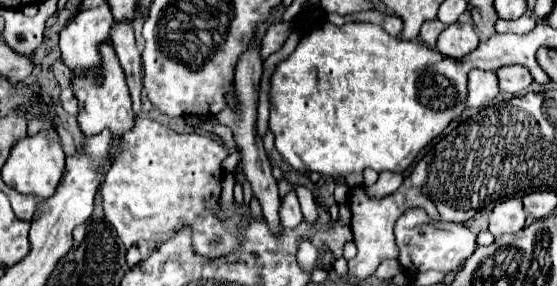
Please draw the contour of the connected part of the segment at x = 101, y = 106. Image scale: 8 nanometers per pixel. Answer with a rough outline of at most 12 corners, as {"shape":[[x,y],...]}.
{"shape":[[103,44],[103,84],[73,78],[77,122],[85,136],[103,130],[113,142],[135,124],[125,74],[113,46]]}

